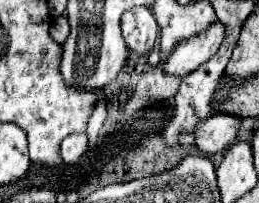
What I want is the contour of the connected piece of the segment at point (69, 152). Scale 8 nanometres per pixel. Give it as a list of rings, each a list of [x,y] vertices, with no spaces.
[[[73,133],[61,143],[61,157],[65,163],[77,163],[87,151],[87,133]]]

